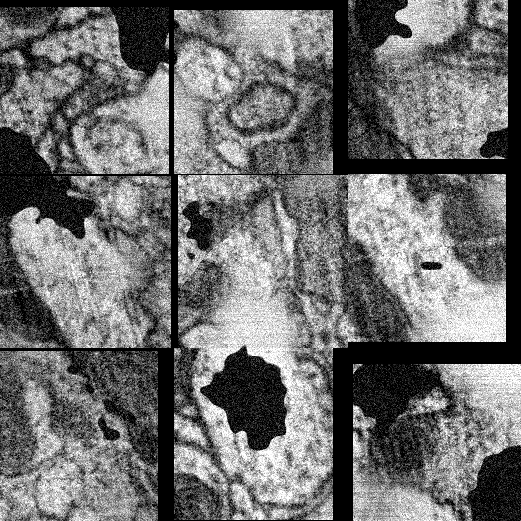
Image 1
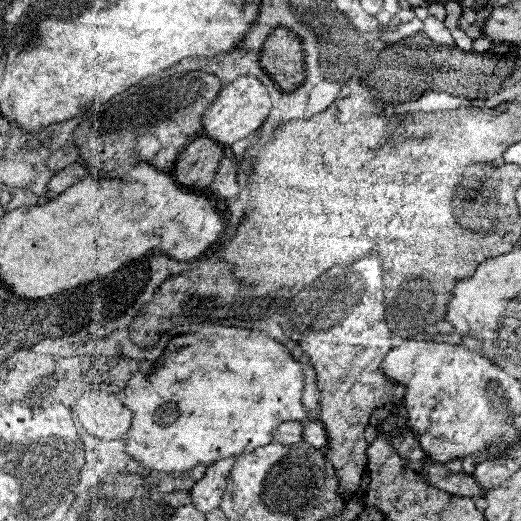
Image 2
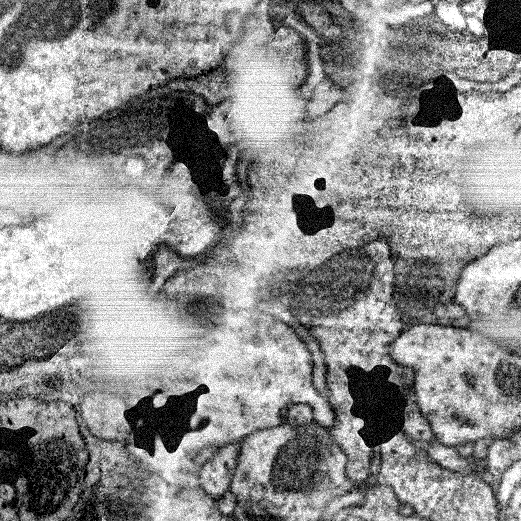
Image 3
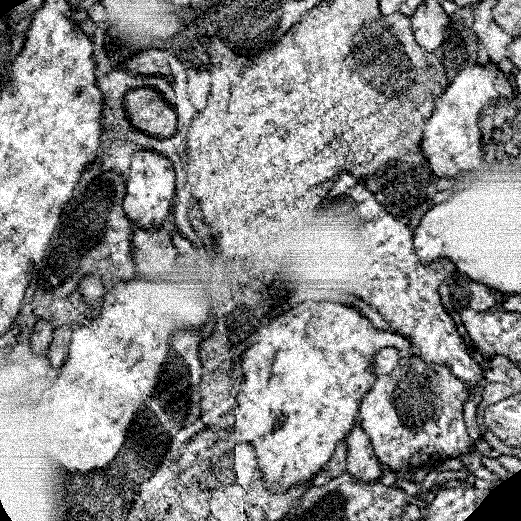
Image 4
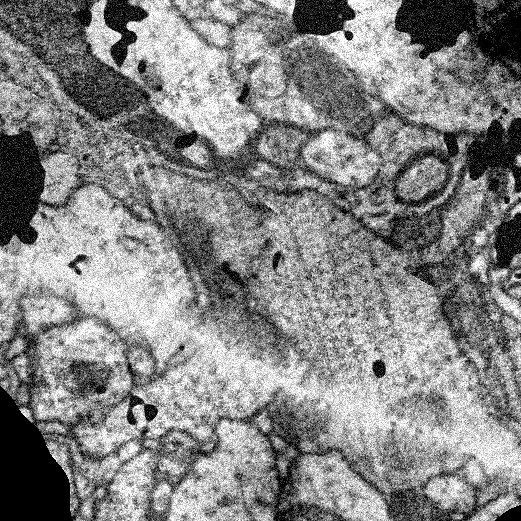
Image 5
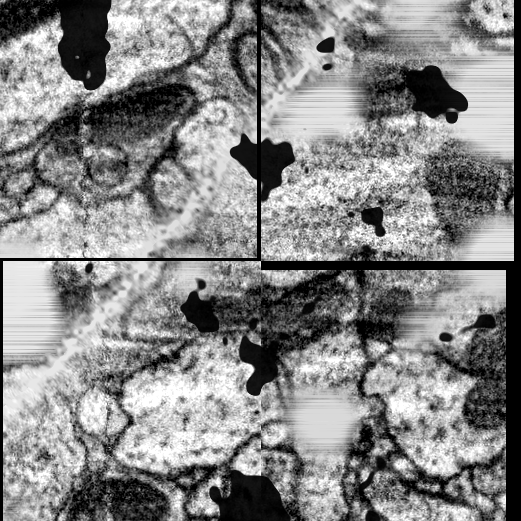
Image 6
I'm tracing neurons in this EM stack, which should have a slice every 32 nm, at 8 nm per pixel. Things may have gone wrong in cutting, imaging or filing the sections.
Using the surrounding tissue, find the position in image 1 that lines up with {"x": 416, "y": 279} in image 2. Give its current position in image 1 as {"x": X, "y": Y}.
{"x": 426, "y": 446}

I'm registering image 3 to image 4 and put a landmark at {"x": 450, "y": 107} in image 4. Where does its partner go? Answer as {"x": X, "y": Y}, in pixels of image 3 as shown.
{"x": 507, "y": 259}

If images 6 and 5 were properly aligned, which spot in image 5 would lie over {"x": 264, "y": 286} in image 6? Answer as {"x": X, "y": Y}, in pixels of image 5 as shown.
{"x": 252, "y": 285}

